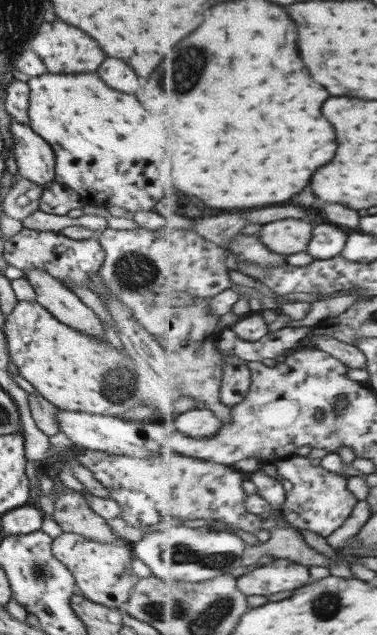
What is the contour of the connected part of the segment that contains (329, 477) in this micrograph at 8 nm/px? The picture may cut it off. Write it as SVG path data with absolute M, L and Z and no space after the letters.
M296 456L281 459L276 463L279 475L289 486L287 498L280 513L285 515L292 527L308 530L318 535L330 535L340 529L352 515L358 499L348 489L347 478L336 472L328 471L320 465L314 466L308 458Z

